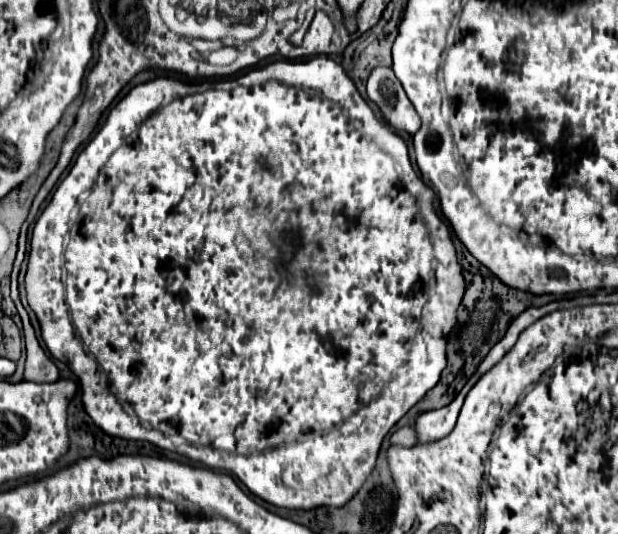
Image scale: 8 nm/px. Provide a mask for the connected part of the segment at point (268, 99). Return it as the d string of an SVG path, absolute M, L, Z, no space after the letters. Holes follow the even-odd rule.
M316 55L307 61L279 59L260 70L244 74L244 78L258 78L260 84L250 82L248 86L242 83L241 78L205 79L191 84L172 78L158 78L132 88L110 110L106 124L78 154L72 170L60 182L50 204L34 224L28 272L24 278L26 300L36 314L40 328L44 328L46 348L56 360L66 362L78 376L84 410L108 436L146 440L160 449L174 451L210 468L228 470L238 476L238 480L254 496L280 508L338 508L346 504L354 492L358 492L366 476L374 470L382 440L390 428L438 384L440 374L446 368L448 336L452 328L458 326L456 312L466 292L466 280L456 258L450 230L435 210L436 194L410 164L406 142L374 114L340 64L327 55ZM284 284L288 290L278 290ZM120 402L128 402L134 412L126 412ZM356 412L358 420L346 420ZM292 452L294 462L302 464L302 470L298 468L296 484L286 486L282 472Z

